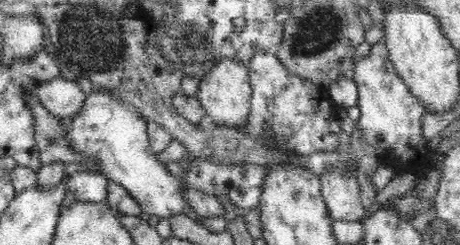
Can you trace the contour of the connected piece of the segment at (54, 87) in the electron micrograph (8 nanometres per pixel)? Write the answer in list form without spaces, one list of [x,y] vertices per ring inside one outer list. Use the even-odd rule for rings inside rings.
[[[61,77],[36,86],[34,95],[52,115],[62,118],[70,118],[78,113],[86,99],[78,83]]]

